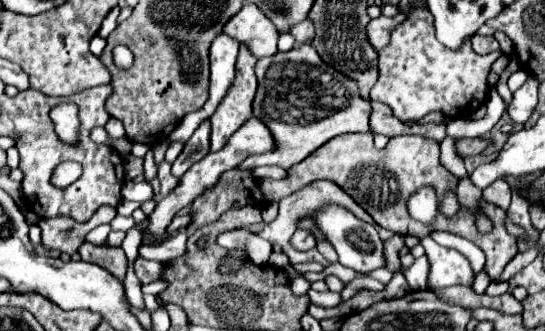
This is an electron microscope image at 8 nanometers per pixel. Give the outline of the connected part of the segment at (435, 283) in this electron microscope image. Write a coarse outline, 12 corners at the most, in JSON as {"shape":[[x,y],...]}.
{"shape":[[421,244],[429,260],[427,286],[441,290],[473,284],[469,260],[439,246]]}

